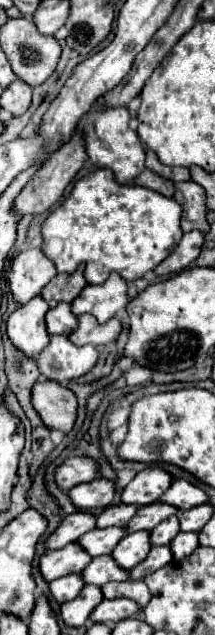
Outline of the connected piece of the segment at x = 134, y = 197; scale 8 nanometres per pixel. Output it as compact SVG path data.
M96 169L74 183L70 195L58 203L56 209L42 223L42 251L54 263L58 273L72 273L80 263L86 263L86 281L88 283L104 283L104 279L116 271L124 281L134 281L144 277L144 273L152 271L160 261L164 261L180 243L180 213L182 207L152 189L138 185L120 185L114 179L110 169Z

